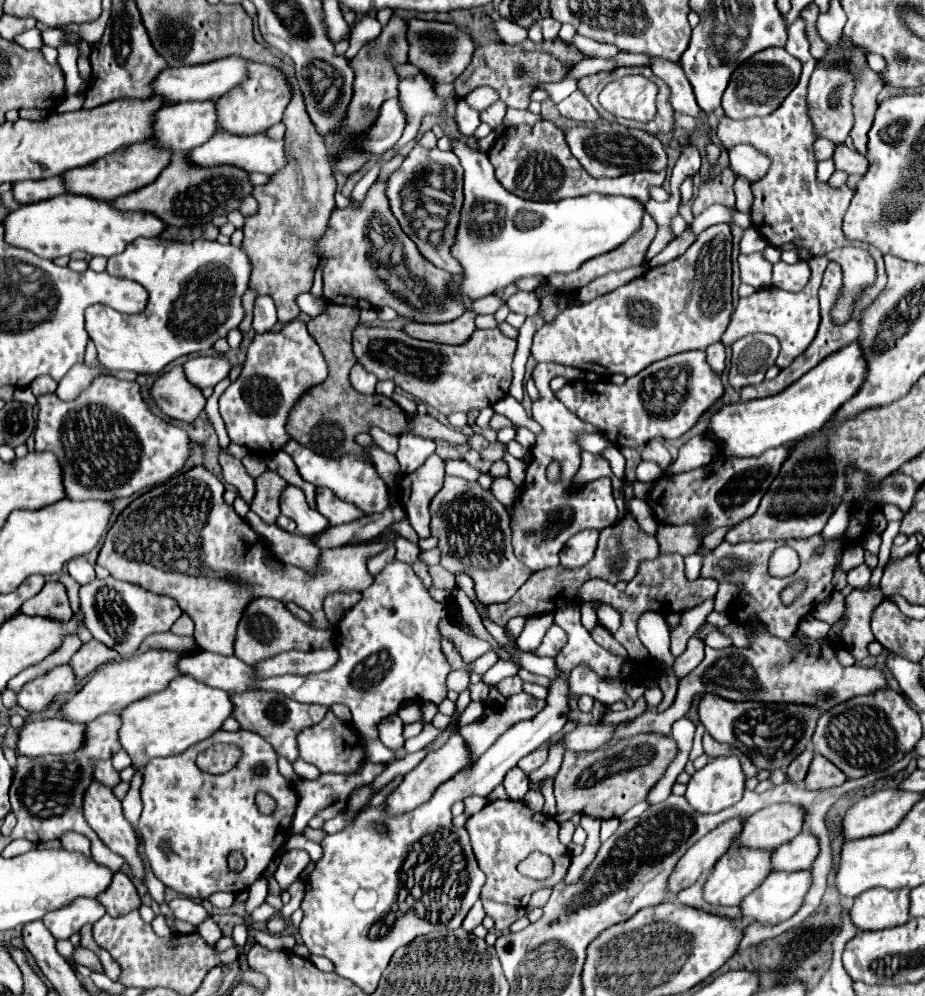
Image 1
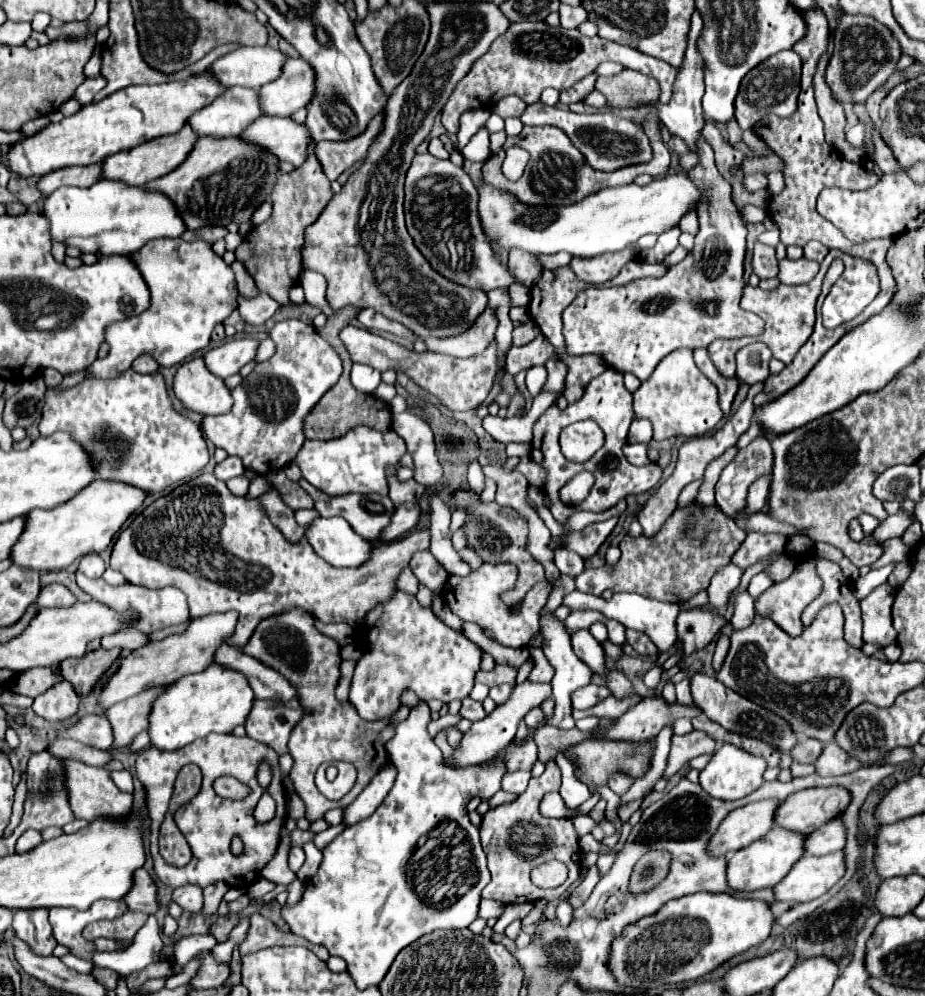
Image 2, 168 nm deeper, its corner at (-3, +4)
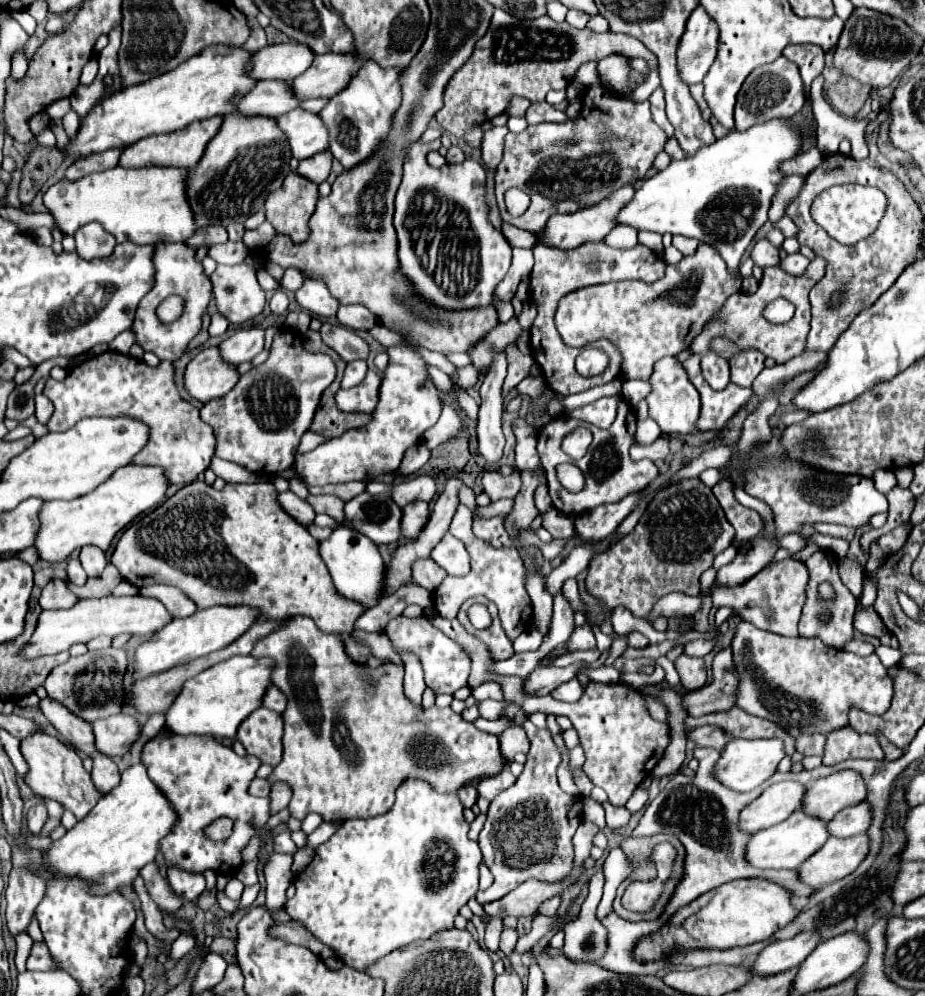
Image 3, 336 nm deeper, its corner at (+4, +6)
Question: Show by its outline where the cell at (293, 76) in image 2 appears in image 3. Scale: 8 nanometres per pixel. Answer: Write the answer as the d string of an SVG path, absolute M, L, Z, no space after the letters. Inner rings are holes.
M323 54L313 60L313 66L309 66L305 74L299 74L295 80L291 80L289 86L299 100L331 98L347 86L359 64L361 62L357 62L355 56Z

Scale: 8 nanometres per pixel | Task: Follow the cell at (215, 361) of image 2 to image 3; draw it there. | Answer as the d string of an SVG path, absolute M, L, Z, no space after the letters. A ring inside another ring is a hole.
M261 328L237 330L217 348L221 350L223 362L229 362L231 366L239 366L241 362L251 362L263 350L263 330Z

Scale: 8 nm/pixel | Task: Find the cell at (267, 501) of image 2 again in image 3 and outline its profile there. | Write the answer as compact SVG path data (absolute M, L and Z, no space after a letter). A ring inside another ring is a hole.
M283 492L283 494L277 496L277 500L279 500L281 508L291 518L295 518L297 522L301 522L301 526L311 526L313 524L315 512L313 512L313 508L305 500L301 500L299 496L295 496L293 492Z

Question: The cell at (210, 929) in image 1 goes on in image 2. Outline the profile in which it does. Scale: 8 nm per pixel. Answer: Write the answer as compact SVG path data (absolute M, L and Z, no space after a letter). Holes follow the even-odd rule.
M210 884L204 888L204 908L202 908L204 916L210 916L218 910L218 904L226 894L226 890L228 890L226 884Z

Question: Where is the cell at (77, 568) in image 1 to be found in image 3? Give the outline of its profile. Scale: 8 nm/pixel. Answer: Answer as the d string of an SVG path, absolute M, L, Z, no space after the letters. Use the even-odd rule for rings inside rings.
M85 546L85 548L81 548L79 560L81 560L83 570L87 572L87 576L97 576L107 566L105 552L101 548L97 548L97 546Z

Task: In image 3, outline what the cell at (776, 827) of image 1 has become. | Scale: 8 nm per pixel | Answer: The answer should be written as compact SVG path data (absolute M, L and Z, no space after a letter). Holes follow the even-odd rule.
M843 770L811 782L805 790L805 800L801 800L801 810L829 820L839 810L855 806L863 800L865 784L861 776L853 770Z

